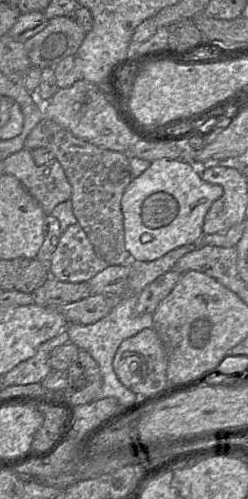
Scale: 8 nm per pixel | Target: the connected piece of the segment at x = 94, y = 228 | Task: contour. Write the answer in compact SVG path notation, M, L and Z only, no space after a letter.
M43 117L29 132L24 148L45 147L54 153L72 187L73 213L94 247L96 254L109 264L126 264L131 260L125 248L122 195L132 181L130 156L104 149L80 139L51 119Z

